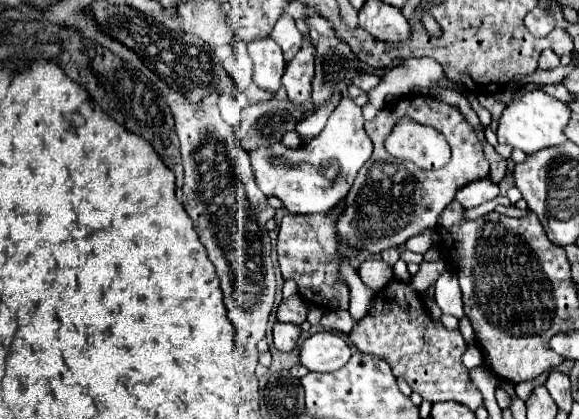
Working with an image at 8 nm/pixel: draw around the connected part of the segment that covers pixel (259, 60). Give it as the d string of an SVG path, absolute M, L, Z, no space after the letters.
M257 39L249 43L249 55L253 59L253 81L271 93L281 89L281 75L285 71L285 61L281 47L273 39Z

